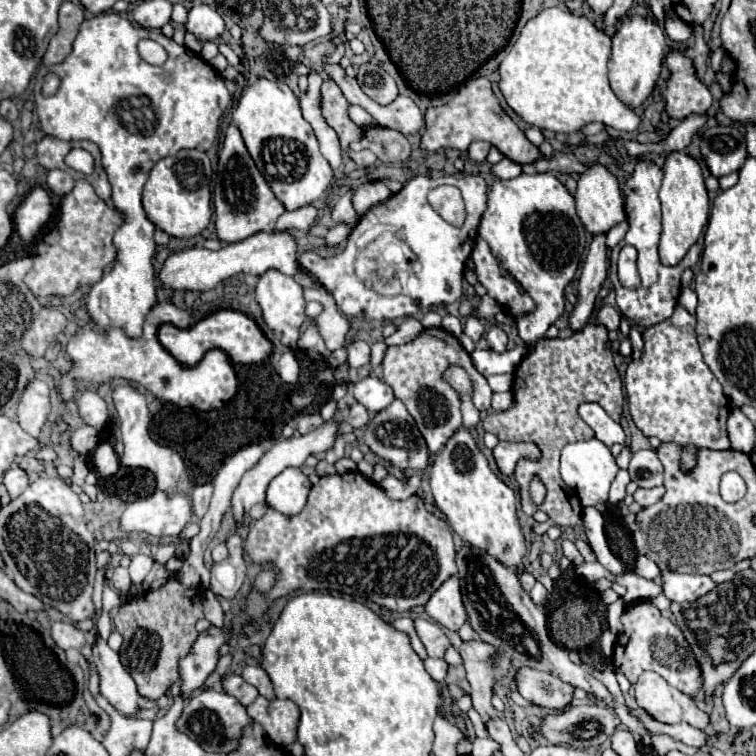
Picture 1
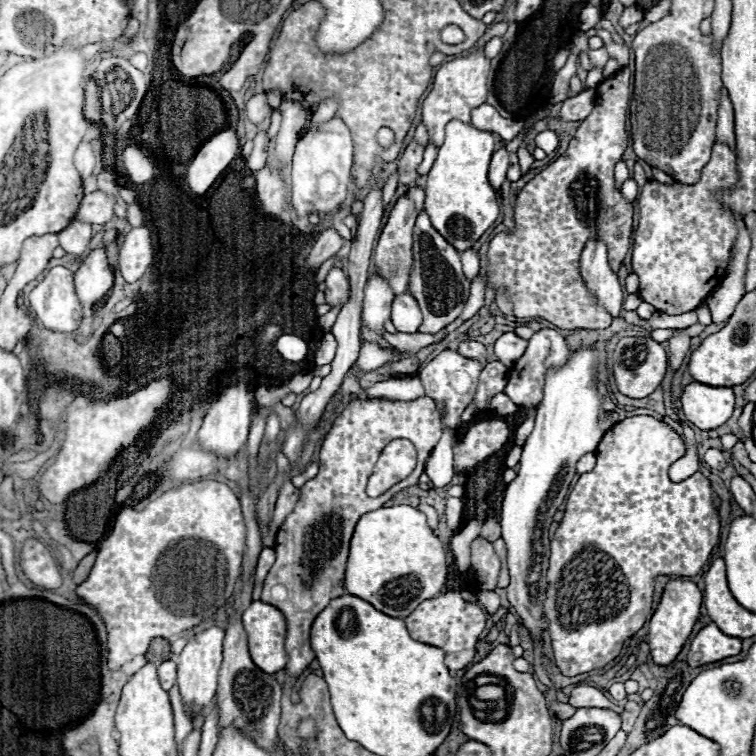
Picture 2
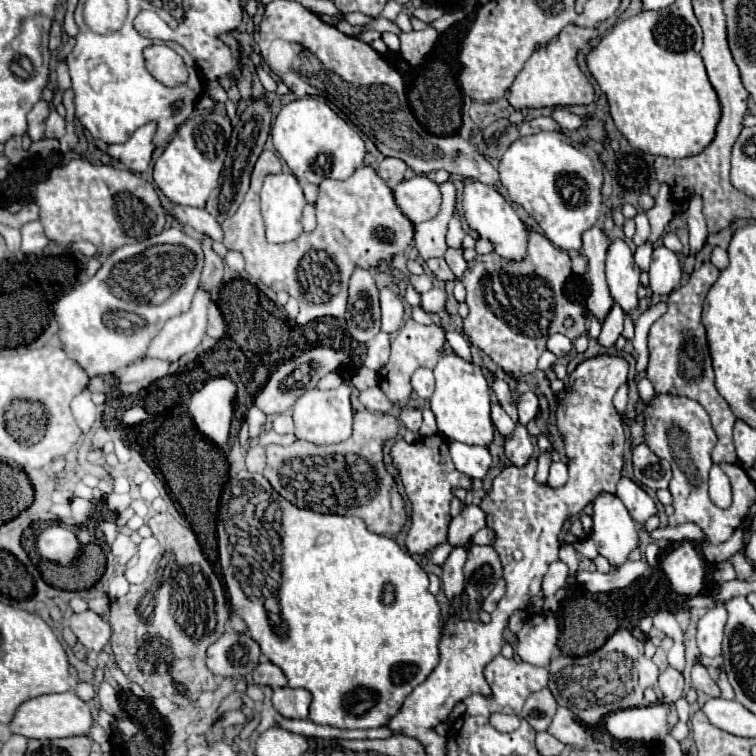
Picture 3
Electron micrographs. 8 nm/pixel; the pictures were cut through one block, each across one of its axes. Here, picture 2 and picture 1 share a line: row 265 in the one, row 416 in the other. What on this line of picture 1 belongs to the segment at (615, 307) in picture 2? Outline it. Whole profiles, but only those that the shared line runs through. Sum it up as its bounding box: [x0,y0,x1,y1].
[580,402,626,446]

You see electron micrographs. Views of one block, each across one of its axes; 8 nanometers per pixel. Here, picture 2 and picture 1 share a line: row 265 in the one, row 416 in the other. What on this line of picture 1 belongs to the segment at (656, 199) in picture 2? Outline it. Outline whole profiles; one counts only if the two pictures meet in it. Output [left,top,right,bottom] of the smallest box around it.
[626,304,730,450]

